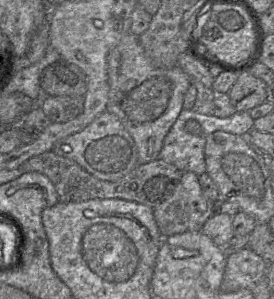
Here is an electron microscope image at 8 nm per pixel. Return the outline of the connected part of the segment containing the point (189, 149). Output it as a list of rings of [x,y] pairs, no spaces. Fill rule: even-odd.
[[[182,109],[176,121],[163,140],[158,159],[170,163],[182,172],[194,172],[201,175],[206,172],[205,144],[207,137],[215,131],[225,131],[240,136],[247,136],[254,128],[254,119],[249,111],[236,111],[233,115],[220,118],[213,114],[205,115],[195,110]]]

